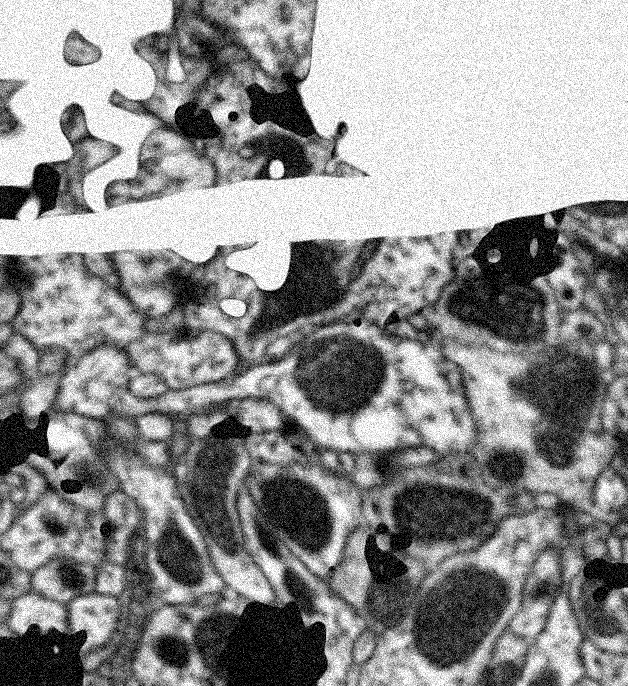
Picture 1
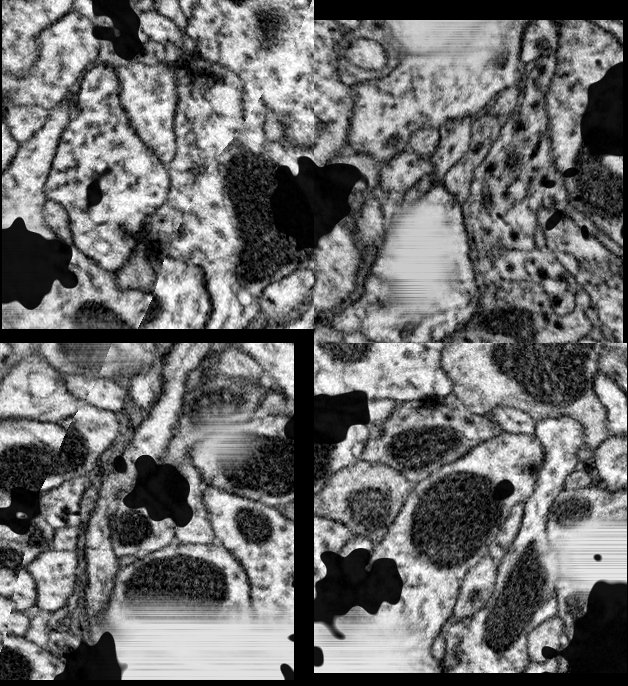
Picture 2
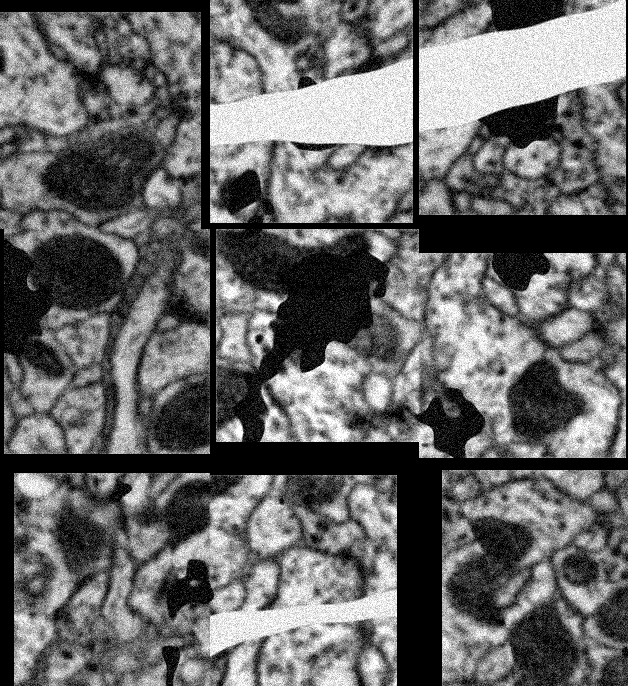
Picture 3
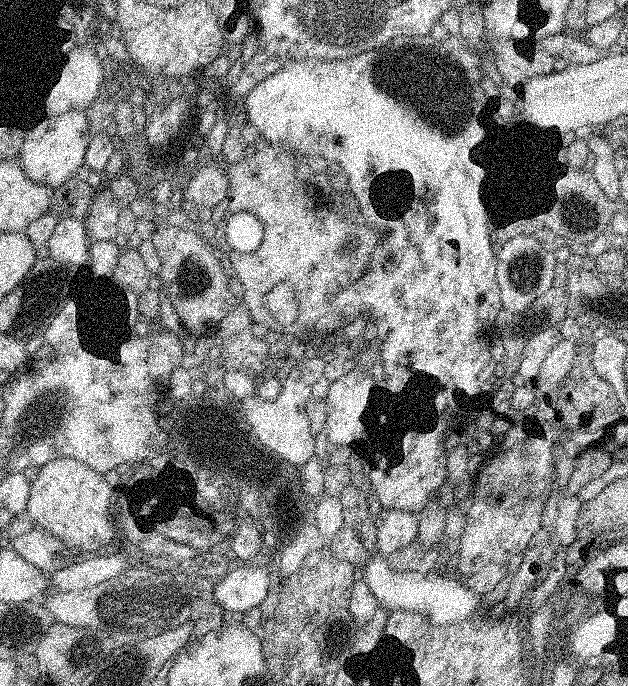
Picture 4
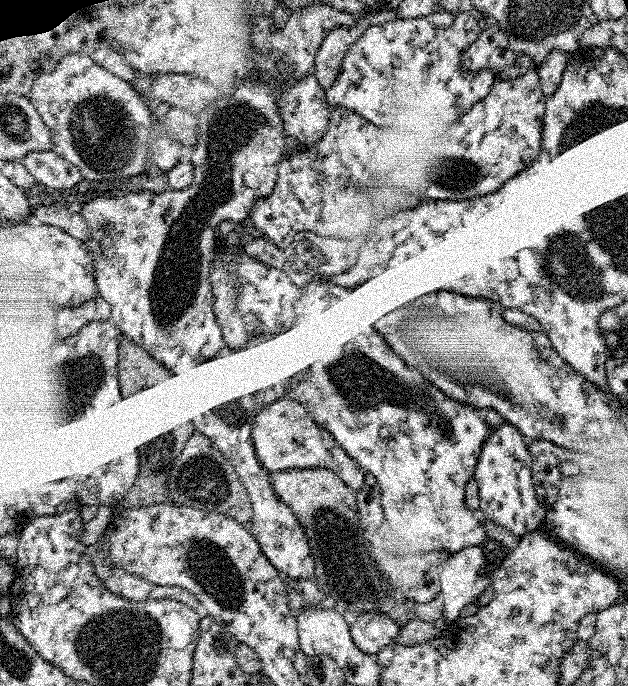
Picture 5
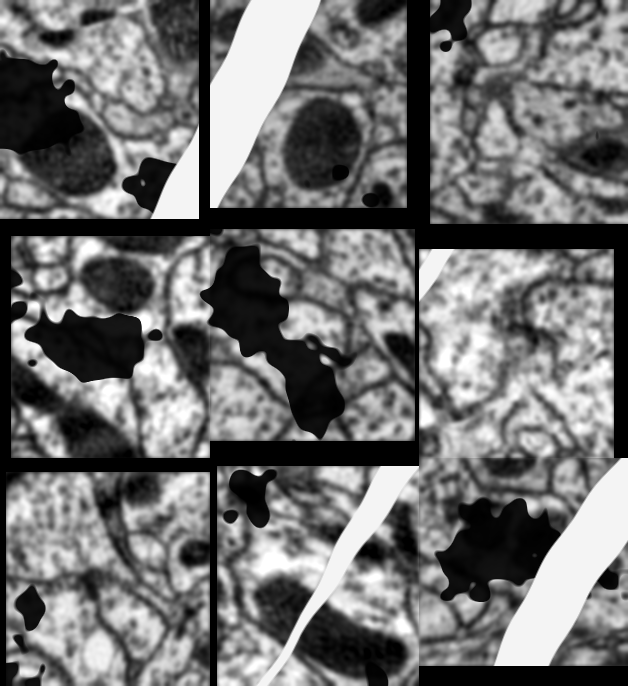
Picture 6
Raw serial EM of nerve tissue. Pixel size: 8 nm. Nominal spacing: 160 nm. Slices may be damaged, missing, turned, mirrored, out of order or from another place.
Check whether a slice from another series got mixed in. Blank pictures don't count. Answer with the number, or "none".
4

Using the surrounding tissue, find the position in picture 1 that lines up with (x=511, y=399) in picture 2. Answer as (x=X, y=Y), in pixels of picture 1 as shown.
(x=529, y=473)

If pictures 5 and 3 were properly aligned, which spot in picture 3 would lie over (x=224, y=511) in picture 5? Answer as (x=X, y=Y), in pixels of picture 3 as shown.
(x=465, y=540)

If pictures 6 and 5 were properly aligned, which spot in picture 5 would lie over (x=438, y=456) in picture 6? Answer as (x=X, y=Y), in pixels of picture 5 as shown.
(x=204, y=216)

